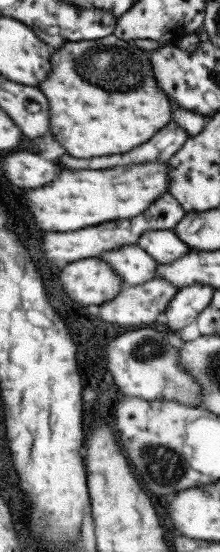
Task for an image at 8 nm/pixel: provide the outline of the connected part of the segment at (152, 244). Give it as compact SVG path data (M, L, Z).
M171 230L146 231L138 237L137 247L143 249L160 265L170 265L170 263L174 263L173 261L178 259L181 255L184 255L190 250L194 250L188 248L186 244L182 244L182 241L178 240L178 237L176 237Z

